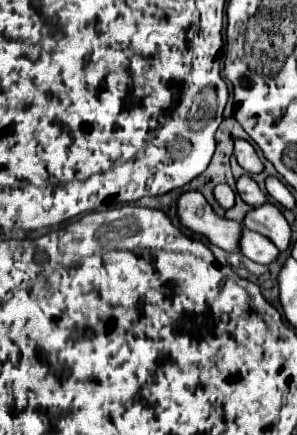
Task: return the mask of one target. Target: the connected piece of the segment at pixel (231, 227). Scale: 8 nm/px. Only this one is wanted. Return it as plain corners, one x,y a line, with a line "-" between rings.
185,192
181,194
177,202
177,212
181,218
181,224
195,232
209,238
215,246
227,250
227,252
239,252
241,250
241,234
243,234
243,222
219,218
201,192

